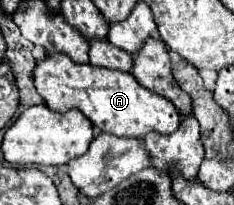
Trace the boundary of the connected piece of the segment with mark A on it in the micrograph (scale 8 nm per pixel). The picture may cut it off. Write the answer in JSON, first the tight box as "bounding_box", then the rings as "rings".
{"bounding_box":[35,55,179,137],"rings":[[[47,55],[37,63],[35,87],[43,97],[45,105],[53,111],[79,109],[95,127],[105,133],[123,137],[145,137],[149,131],[171,133],[179,125],[179,113],[169,99],[147,91],[131,73],[127,71],[107,71],[107,67],[91,67],[91,63],[75,63],[67,55]]]}

